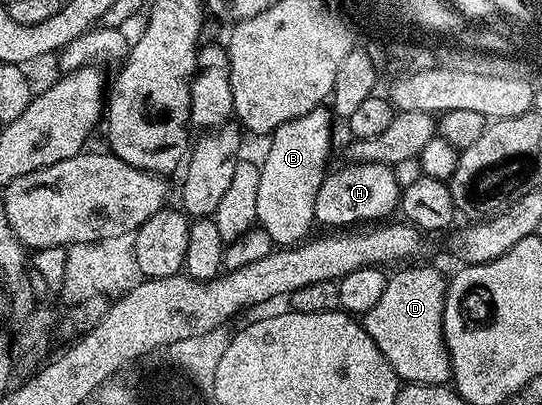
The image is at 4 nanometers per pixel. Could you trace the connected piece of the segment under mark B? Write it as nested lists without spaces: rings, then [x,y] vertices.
[[[318,107],[307,111],[299,119],[280,125],[271,134],[273,141],[265,153],[265,162],[259,168],[259,204],[255,206],[257,225],[270,236],[274,246],[296,247],[310,236],[309,228],[315,225],[315,195],[319,195],[319,187],[327,176],[325,164],[329,161],[329,152],[333,149],[333,121],[335,117],[328,108]]]

